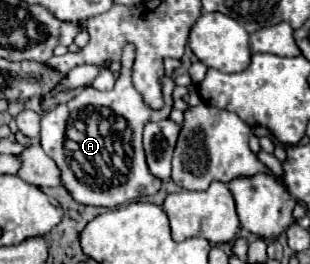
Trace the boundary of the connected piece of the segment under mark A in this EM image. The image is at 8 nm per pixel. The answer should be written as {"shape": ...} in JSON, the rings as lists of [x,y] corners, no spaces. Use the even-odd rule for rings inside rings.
{"shape":[[[126,43],[122,47],[122,73],[114,85],[112,91],[96,91],[94,87],[84,87],[74,99],[70,99],[64,105],[58,105],[56,109],[48,111],[42,115],[42,131],[40,131],[40,145],[46,151],[48,157],[54,159],[54,163],[60,169],[60,179],[62,185],[68,189],[68,193],[72,195],[72,199],[80,205],[90,205],[90,207],[118,207],[130,201],[136,201],[138,197],[148,197],[154,195],[160,189],[160,181],[146,169],[146,157],[144,157],[144,149],[142,149],[142,127],[148,121],[162,121],[170,115],[172,109],[172,89],[174,89],[174,81],[172,78],[164,76],[162,78],[162,99],[164,99],[164,107],[162,109],[150,109],[142,95],[134,89],[132,85],[132,63],[134,63],[134,45]],[[108,109],[116,115],[122,117],[126,121],[128,129],[112,129],[114,125],[114,117],[108,115]]]}

